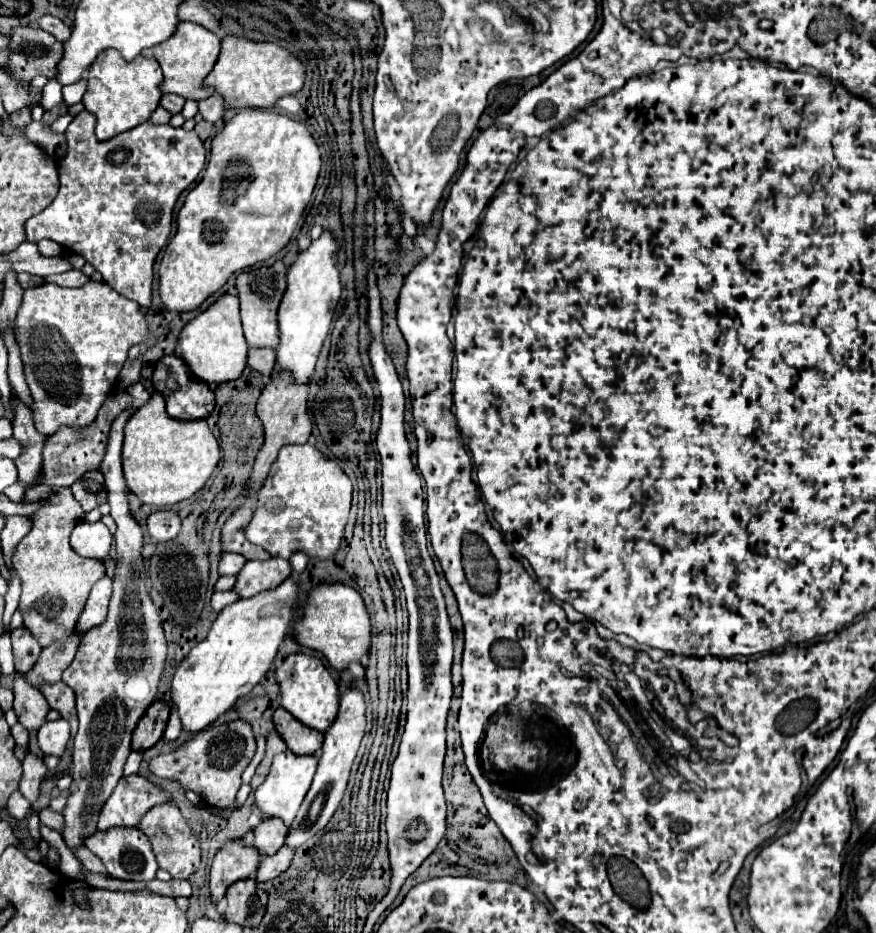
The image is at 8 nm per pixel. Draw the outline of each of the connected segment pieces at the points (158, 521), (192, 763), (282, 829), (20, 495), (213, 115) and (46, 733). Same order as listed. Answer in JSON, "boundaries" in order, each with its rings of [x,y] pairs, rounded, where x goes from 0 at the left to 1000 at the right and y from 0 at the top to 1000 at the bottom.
{"boundaries":[[[[183,547],[167,555],[167,566],[174,579],[189,581],[205,570],[205,555],[199,547]]],[[[267,772],[251,778],[240,778],[226,785],[219,793],[205,800],[201,806],[180,810],[171,817],[171,827],[185,834],[196,834],[208,840],[208,845],[224,849],[235,862],[260,866],[265,864],[269,849],[274,845],[274,832],[292,806],[292,793],[288,778],[279,772]]],[[[301,877],[290,890],[290,902],[288,907],[297,913],[297,915],[311,915],[315,913],[326,898],[329,887],[324,885],[324,881],[320,877]]],[[[18,517],[18,519],[9,521],[9,523],[5,525],[5,529],[7,529],[14,538],[18,538],[18,540],[27,540],[27,529],[30,529],[30,523],[27,523],[23,517]]],[[[242,101],[240,105],[233,105],[226,109],[226,118],[231,122],[233,129],[237,131],[249,131],[256,124],[256,116],[253,116],[253,105],[249,101]]],[[[66,770],[62,774],[53,774],[46,782],[43,782],[43,800],[50,808],[59,808],[59,810],[71,810],[75,804],[80,791],[80,776],[73,770]]]]}

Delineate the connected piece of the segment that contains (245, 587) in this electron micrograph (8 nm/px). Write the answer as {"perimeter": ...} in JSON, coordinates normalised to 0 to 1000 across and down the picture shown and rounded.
{"perimeter":[[[308,598],[304,602],[281,602],[269,617],[267,635],[274,641],[288,641],[299,632],[308,632],[331,617],[329,600]]]}

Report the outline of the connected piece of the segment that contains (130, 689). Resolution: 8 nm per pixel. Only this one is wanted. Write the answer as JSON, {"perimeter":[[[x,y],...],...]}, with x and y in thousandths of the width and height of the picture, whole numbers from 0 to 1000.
{"perimeter":[[[139,442],[130,450],[126,459],[121,489],[114,499],[119,508],[119,521],[123,527],[123,540],[128,544],[126,553],[135,564],[130,572],[135,598],[132,598],[130,635],[126,641],[123,662],[114,671],[103,673],[94,682],[87,705],[71,722],[71,731],[78,733],[87,744],[87,759],[91,772],[91,780],[82,802],[84,838],[80,842],[78,862],[71,870],[75,879],[75,890],[71,896],[80,909],[94,905],[96,896],[110,890],[110,879],[119,862],[119,855],[128,851],[128,845],[139,832],[142,817],[151,806],[148,800],[151,782],[160,772],[160,767],[178,748],[192,695],[180,654],[174,647],[167,630],[167,611],[164,611],[164,600],[160,596],[162,566],[151,555],[144,536],[137,482],[142,472],[139,461],[146,446],[148,442]]]}

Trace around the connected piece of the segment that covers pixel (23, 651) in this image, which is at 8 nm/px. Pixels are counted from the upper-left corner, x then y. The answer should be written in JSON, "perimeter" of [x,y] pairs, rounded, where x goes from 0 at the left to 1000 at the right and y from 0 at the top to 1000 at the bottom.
{"perimeter":[[[27,671],[14,675],[11,682],[14,682],[18,720],[32,720],[32,716],[37,716],[37,712],[41,712],[48,695],[46,695],[46,690],[41,690],[37,680]]]}

